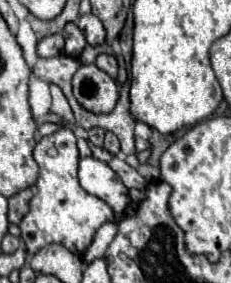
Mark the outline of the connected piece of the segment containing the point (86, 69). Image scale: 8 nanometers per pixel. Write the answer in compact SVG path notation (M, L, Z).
M80 65L72 79L76 101L92 113L110 113L118 101L116 81L96 65Z

